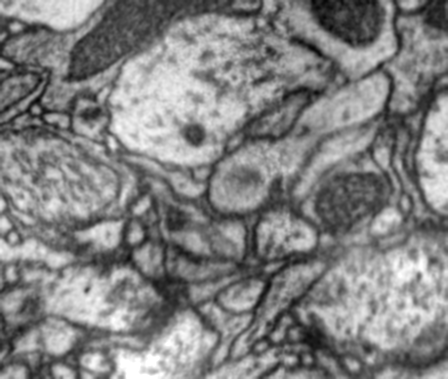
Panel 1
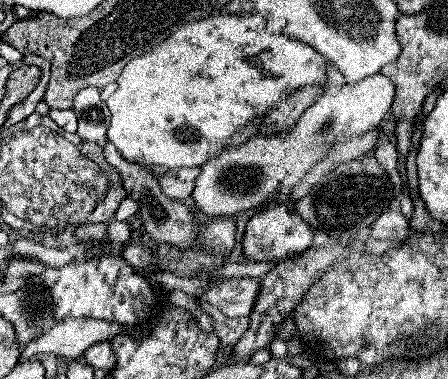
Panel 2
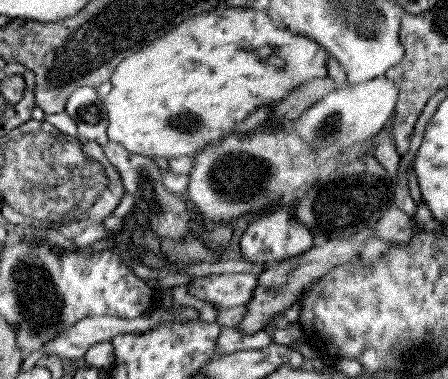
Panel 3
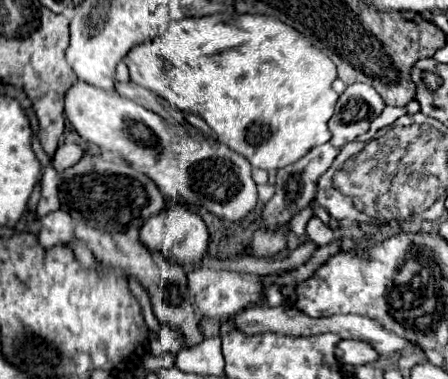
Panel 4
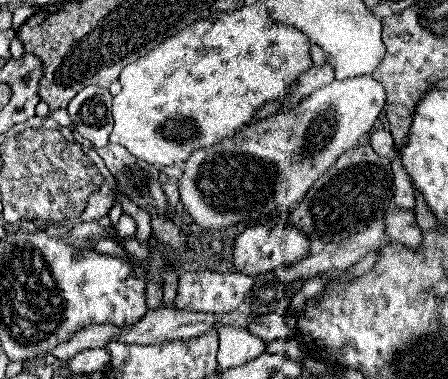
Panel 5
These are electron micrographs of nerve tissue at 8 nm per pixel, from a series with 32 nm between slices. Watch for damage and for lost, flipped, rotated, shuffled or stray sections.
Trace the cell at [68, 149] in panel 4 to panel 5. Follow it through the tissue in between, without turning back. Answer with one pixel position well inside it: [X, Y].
[383, 143]

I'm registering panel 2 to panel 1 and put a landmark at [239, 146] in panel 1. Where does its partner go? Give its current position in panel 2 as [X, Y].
[238, 148]

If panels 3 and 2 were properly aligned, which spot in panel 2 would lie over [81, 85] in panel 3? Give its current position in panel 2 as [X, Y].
[89, 82]

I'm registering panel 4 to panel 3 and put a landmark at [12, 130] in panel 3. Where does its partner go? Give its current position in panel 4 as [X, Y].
[439, 123]

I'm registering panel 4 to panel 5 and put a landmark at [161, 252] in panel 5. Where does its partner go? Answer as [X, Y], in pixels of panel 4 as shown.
[282, 252]

